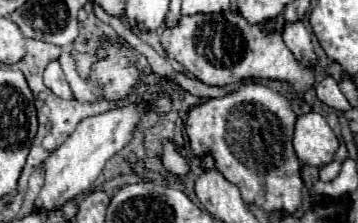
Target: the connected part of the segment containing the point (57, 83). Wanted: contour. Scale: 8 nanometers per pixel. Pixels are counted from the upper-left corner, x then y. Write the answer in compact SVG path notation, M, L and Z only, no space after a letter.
M50 62L50 64L48 64L48 68L46 68L46 72L44 72L44 82L46 82L46 86L48 86L54 94L58 94L60 98L66 98L66 100L72 100L72 98L74 98L74 94L72 94L72 90L70 90L68 82L66 82L66 78L64 78L64 72L62 72L62 68L60 68L60 62Z

